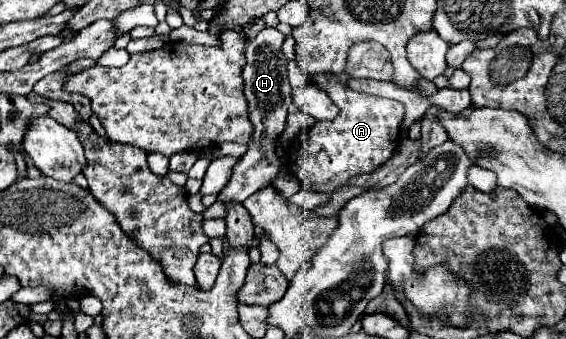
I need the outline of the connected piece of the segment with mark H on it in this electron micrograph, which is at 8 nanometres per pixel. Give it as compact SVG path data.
M262 29L252 41L246 45L246 67L244 67L244 95L248 101L250 109L250 121L254 125L254 133L248 143L248 153L238 161L238 165L232 171L230 183L222 189L218 195L218 201L204 211L204 219L224 219L226 209L224 201L236 201L242 203L248 199L252 193L258 189L264 189L266 185L272 185L276 179L282 161L276 157L276 139L278 135L286 129L286 115L288 107L292 103L292 93L290 93L290 83L288 83L288 73L286 73L286 57L280 51L280 45L284 41L284 35L278 29Z

